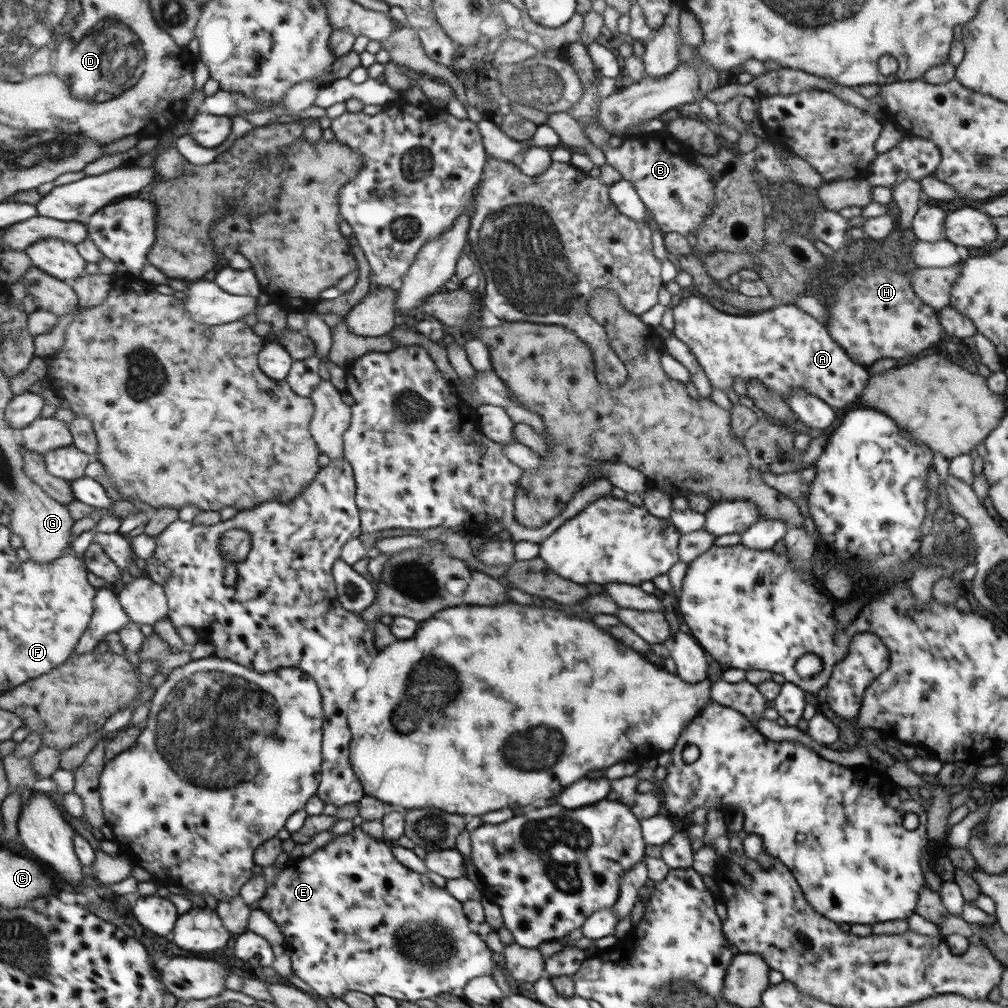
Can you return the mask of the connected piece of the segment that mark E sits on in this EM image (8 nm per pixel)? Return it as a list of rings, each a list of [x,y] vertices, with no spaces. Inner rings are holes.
[[[354,827],[352,832],[338,835],[327,845],[317,848],[309,857],[301,858],[301,861],[292,867],[286,867],[279,873],[274,885],[269,887],[267,895],[260,902],[260,908],[266,909],[269,915],[278,923],[287,937],[287,950],[292,957],[294,975],[308,983],[317,994],[329,1000],[345,999],[351,991],[362,992],[367,996],[384,995],[395,1000],[405,1000],[416,1003],[418,1000],[438,999],[446,993],[461,991],[469,980],[478,976],[492,976],[492,970],[496,966],[494,952],[488,950],[488,944],[476,934],[474,926],[465,914],[464,904],[456,900],[444,887],[434,886],[434,882],[424,876],[416,874],[416,871],[408,870],[393,853],[390,842],[371,837],[360,827]]]

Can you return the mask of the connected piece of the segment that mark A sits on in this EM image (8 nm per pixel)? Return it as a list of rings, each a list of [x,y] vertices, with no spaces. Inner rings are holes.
[[[690,294],[671,311],[675,322],[671,330],[672,336],[687,344],[710,379],[711,386],[720,388],[724,393],[727,393],[734,384],[734,378],[740,378],[744,382],[759,380],[766,388],[778,393],[784,399],[803,388],[830,406],[846,408],[848,402],[858,400],[858,396],[868,385],[869,377],[872,376],[865,365],[856,364],[846,354],[846,351],[830,336],[828,327],[793,304],[777,303],[766,311],[730,314],[726,313],[726,309],[718,310],[718,306],[714,306],[714,299]]]

